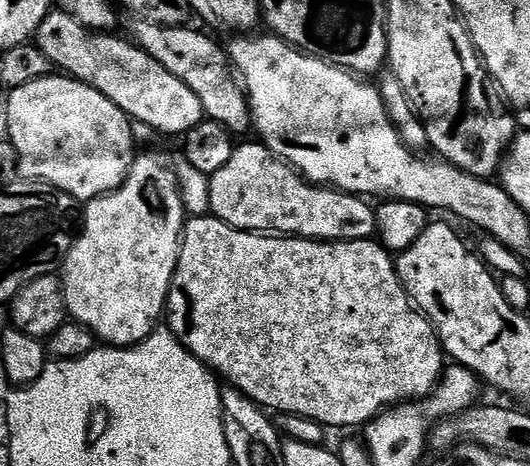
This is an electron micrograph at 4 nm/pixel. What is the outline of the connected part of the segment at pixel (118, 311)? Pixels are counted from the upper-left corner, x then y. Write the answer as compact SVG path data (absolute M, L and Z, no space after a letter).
M154 152L147 156L139 155L125 182L116 191L85 205L80 235L60 269L69 319L92 330L94 337L106 346L131 348L150 337L159 327L166 310L166 299L178 265L182 229L187 219L175 169L166 165L165 158Z

